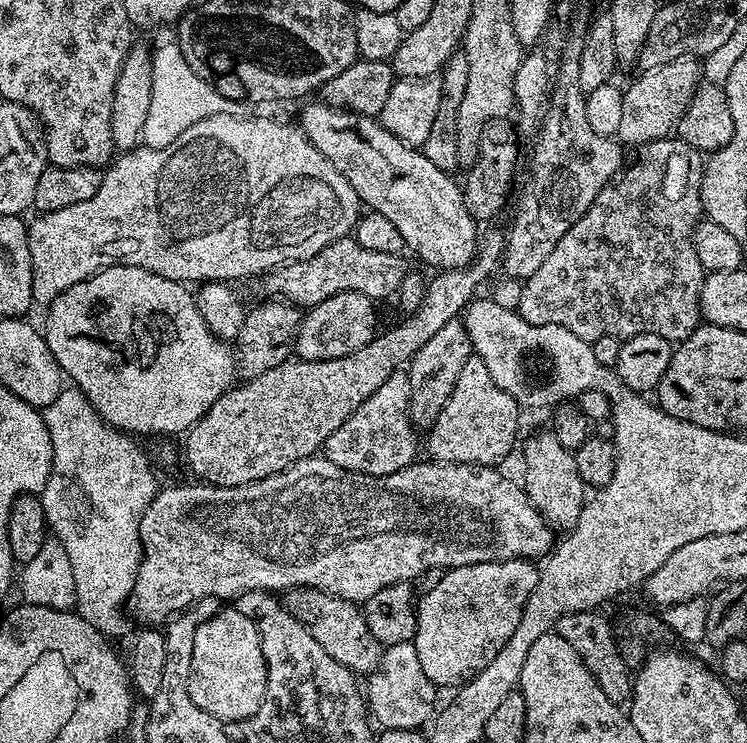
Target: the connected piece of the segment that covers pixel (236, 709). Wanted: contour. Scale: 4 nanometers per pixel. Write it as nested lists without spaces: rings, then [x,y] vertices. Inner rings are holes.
[[[224,606],[217,609],[204,623],[200,623],[198,630],[192,633],[192,650],[191,650],[191,666],[188,668],[187,692],[190,694],[191,701],[194,702],[199,709],[204,710],[208,714],[214,714],[219,720],[240,721],[248,720],[261,708],[261,704],[265,698],[266,686],[268,685],[268,663],[265,661],[265,655],[262,654],[261,638],[258,634],[256,622],[249,618],[247,611],[243,609],[228,608],[232,606]]]

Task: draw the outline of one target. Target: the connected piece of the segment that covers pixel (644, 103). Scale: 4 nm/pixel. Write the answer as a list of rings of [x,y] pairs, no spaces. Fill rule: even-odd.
[[[683,56],[674,62],[666,62],[666,66],[654,66],[639,73],[641,76],[629,88],[623,89],[622,119],[619,122],[615,139],[621,145],[636,144],[643,146],[654,140],[665,139],[675,129],[676,123],[682,118],[686,106],[690,106],[690,98],[694,98],[697,88],[702,83],[702,64],[699,59]]]

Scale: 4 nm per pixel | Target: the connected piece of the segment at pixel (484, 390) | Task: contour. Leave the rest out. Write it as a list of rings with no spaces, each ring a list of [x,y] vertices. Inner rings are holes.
[[[473,354],[462,366],[454,390],[442,406],[438,418],[432,424],[428,436],[428,452],[433,461],[442,464],[479,464],[500,466],[516,444],[516,431],[520,428],[521,405],[517,404],[502,386],[490,378],[486,362]]]

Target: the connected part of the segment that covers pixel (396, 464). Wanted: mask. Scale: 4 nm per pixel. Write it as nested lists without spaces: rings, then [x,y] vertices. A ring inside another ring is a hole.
[[[401,370],[390,374],[334,434],[324,443],[324,459],[358,474],[371,476],[389,476],[406,466],[417,463],[416,436],[418,429],[410,418],[410,378],[407,371]]]

